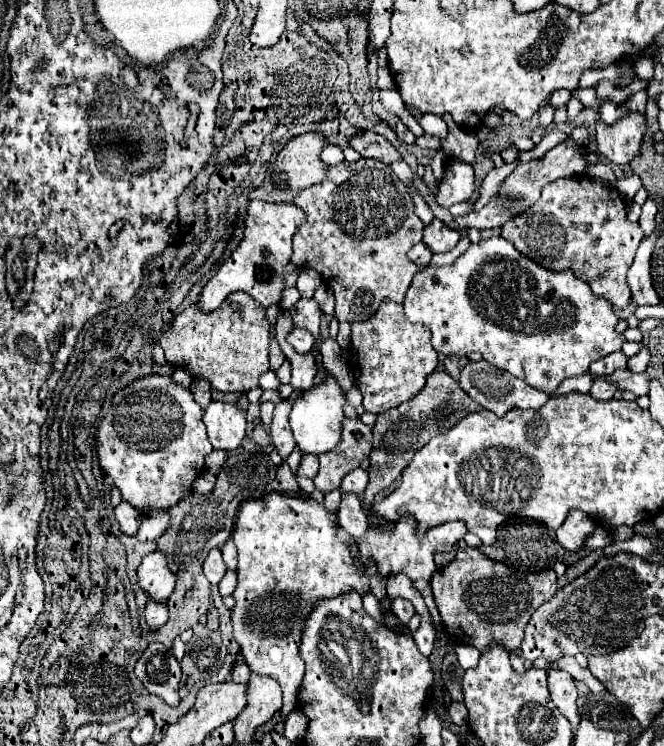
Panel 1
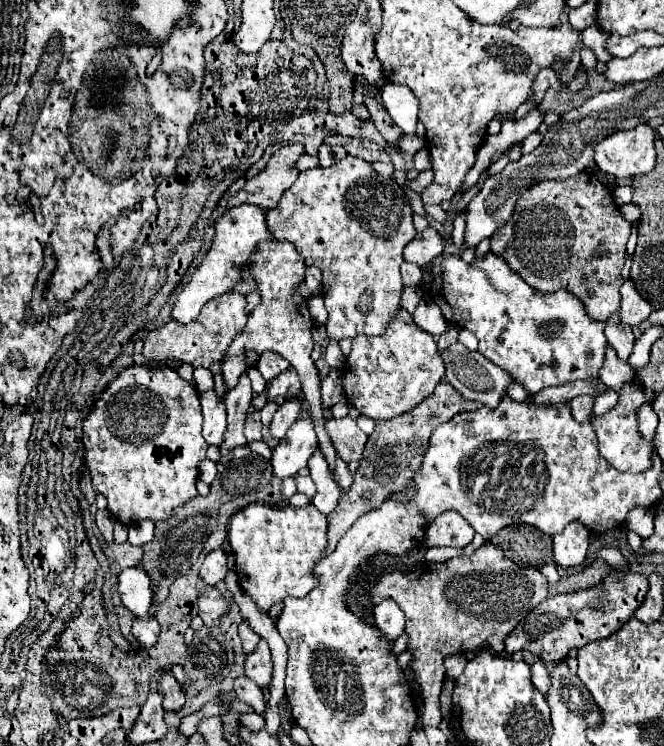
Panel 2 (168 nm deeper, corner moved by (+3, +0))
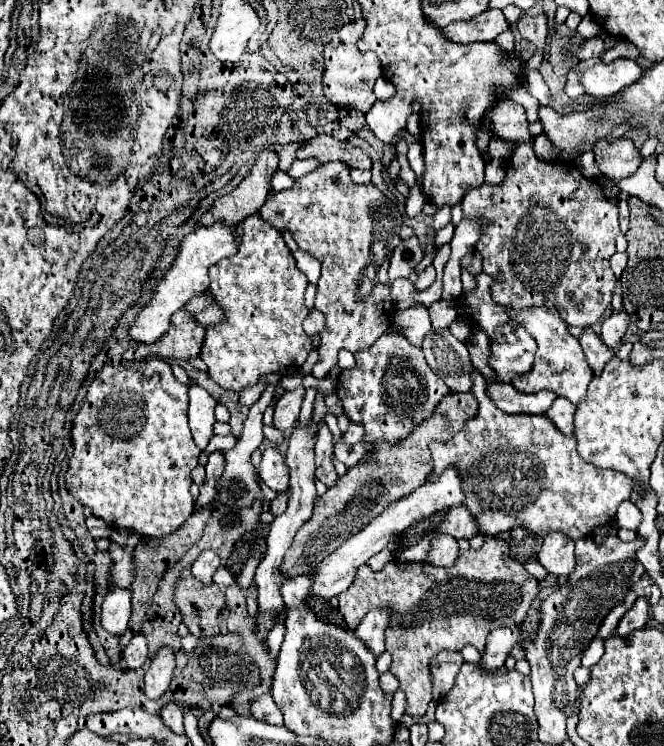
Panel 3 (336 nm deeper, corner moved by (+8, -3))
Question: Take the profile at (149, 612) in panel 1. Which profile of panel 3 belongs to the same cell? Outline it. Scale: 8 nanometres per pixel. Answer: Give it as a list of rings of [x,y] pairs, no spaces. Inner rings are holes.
[[[138,633],[132,637],[130,645],[122,651],[122,659],[124,659],[124,667],[126,669],[140,669],[146,661],[146,641],[144,635]]]

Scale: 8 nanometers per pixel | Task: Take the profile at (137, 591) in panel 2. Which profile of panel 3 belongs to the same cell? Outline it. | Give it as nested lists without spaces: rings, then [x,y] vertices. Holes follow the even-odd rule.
[[[114,589],[104,597],[100,623],[112,635],[122,635],[128,629],[130,621],[130,591],[128,589]]]

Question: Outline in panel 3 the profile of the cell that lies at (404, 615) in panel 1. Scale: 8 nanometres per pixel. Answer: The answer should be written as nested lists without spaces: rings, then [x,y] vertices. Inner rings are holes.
[[[378,609],[364,617],[364,621],[356,627],[356,637],[376,655],[384,653],[384,629],[388,627],[390,609]]]

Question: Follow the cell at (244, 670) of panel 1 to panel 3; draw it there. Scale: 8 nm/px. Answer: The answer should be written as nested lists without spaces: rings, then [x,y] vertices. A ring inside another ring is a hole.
[[[270,693],[260,695],[258,699],[254,699],[254,703],[252,703],[252,717],[256,717],[258,721],[270,723],[270,725],[282,725],[282,713],[280,713],[280,709],[274,703]]]

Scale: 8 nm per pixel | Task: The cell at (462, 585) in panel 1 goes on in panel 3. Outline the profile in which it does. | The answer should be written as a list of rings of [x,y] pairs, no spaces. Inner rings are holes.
[[[488,535],[478,551],[460,551],[456,563],[450,567],[390,561],[382,571],[372,571],[368,565],[362,565],[354,583],[338,597],[338,611],[352,631],[368,611],[380,607],[390,607],[394,611],[386,629],[386,651],[392,655],[390,673],[398,679],[406,695],[408,705],[404,713],[422,717],[432,701],[430,659],[440,651],[460,651],[466,643],[484,651],[486,635],[492,629],[524,623],[536,593],[538,579],[510,557],[510,545],[504,539]],[[476,599],[478,605],[472,605],[470,601]]]

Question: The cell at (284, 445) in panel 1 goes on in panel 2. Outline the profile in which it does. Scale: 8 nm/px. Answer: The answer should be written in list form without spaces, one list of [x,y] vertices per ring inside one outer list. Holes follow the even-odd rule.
[[[287,400],[283,406],[277,408],[275,416],[273,416],[273,422],[269,426],[269,432],[275,440],[281,440],[285,436],[285,430],[293,424],[293,420],[297,418],[301,410],[301,402],[299,400]]]

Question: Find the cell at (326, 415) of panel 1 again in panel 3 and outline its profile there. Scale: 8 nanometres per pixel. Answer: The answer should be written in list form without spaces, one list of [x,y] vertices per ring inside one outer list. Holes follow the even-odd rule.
[[[268,447],[262,453],[258,475],[260,475],[260,481],[276,493],[282,493],[284,489],[288,489],[288,467],[284,465],[282,455],[274,447]]]

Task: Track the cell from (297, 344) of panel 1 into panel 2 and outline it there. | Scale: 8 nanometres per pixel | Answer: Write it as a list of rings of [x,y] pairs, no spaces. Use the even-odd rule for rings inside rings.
[[[279,240],[261,242],[255,258],[251,258],[251,262],[249,262],[247,274],[257,280],[261,304],[251,312],[243,334],[231,342],[229,352],[225,354],[225,362],[223,362],[223,376],[227,382],[225,386],[233,388],[237,384],[239,374],[243,374],[247,370],[245,354],[243,354],[245,350],[255,350],[259,354],[265,350],[273,350],[273,352],[281,354],[285,360],[289,360],[301,374],[303,396],[305,396],[309,408],[313,410],[314,429],[319,440],[320,450],[329,464],[329,474],[335,480],[336,452],[325,432],[326,421],[323,417],[323,406],[321,406],[321,380],[319,380],[315,364],[311,360],[313,318],[309,314],[307,299],[295,294],[295,286],[305,278],[305,262],[297,254],[297,250],[291,246],[291,242],[279,242]]]

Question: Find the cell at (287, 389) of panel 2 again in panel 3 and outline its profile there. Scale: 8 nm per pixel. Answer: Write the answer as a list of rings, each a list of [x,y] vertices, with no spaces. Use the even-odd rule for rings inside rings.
[[[268,385],[264,397],[260,397],[260,401],[256,405],[250,407],[250,413],[244,421],[244,429],[242,429],[242,435],[236,439],[236,445],[232,449],[226,449],[222,451],[224,455],[224,471],[222,475],[218,477],[216,481],[216,489],[218,489],[218,501],[230,509],[244,509],[244,507],[252,507],[252,503],[258,499],[258,493],[260,493],[260,487],[258,487],[258,471],[256,467],[252,465],[252,451],[256,451],[262,441],[264,441],[264,435],[262,435],[262,413],[266,411],[266,407],[270,405],[272,397],[274,397],[274,391],[276,391],[276,385]]]

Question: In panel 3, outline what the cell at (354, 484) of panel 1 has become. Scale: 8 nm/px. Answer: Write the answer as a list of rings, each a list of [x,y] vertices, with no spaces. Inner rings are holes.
[[[322,423],[320,425],[320,433],[318,433],[318,441],[316,441],[316,477],[326,485],[332,487],[338,479],[334,463],[332,463],[332,435],[328,431],[328,427]]]

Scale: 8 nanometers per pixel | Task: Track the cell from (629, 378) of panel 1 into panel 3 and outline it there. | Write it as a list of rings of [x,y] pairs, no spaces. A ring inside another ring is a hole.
[[[486,379],[486,393],[488,393],[488,397],[492,397],[494,405],[498,409],[502,409],[504,413],[540,415],[556,399],[556,395],[548,393],[548,391],[524,395],[524,393],[516,391],[510,383],[498,383],[498,381],[488,381],[488,379]]]

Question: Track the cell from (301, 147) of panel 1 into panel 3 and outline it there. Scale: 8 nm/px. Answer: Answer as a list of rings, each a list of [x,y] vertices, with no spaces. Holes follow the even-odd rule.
[[[260,151],[250,173],[240,181],[240,185],[232,193],[222,195],[212,203],[212,207],[200,217],[198,227],[208,227],[216,221],[234,227],[248,215],[258,213],[258,209],[268,199],[270,179],[276,173],[276,167],[278,167],[276,153]]]

